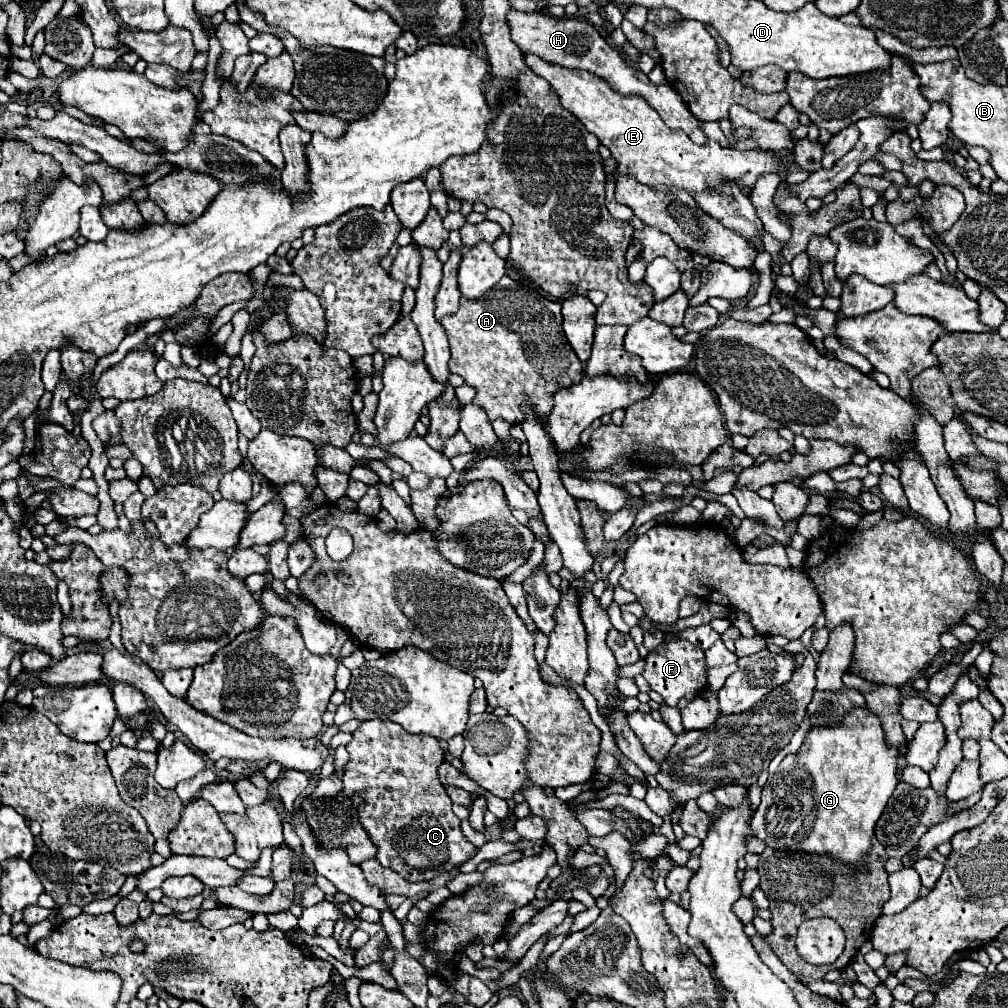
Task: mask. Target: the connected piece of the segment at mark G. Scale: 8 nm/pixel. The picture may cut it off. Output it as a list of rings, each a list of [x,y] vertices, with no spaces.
[[[868,709],[850,711],[850,715],[836,727],[814,727],[802,747],[794,755],[788,755],[778,771],[768,777],[762,789],[762,803],[750,823],[754,835],[764,841],[766,847],[802,851],[808,855],[830,855],[854,869],[854,865],[868,855],[876,821],[898,785],[896,757],[898,751],[886,747],[882,725]]]

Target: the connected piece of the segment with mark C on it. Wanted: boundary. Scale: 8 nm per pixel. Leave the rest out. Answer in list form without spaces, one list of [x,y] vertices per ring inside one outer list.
[[[372,719],[360,723],[360,727],[352,733],[352,741],[346,745],[346,749],[350,753],[350,761],[344,769],[342,791],[356,807],[358,821],[376,845],[376,857],[384,867],[394,869],[410,883],[420,883],[430,881],[442,873],[450,873],[454,867],[462,865],[476,853],[476,847],[462,833],[460,819],[452,813],[452,799],[448,797],[446,787],[438,777],[444,751],[436,739],[430,735],[412,735],[390,719]]]

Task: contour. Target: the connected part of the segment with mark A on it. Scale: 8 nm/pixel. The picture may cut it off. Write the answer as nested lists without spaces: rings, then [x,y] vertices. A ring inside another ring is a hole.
[[[504,275],[496,283],[496,287],[492,287],[492,291],[484,295],[484,299],[472,301],[462,297],[458,313],[440,321],[450,341],[450,371],[462,375],[464,381],[476,389],[476,397],[472,399],[472,403],[482,407],[490,421],[504,419],[512,425],[522,423],[524,403],[528,403],[536,415],[544,417],[552,407],[552,391],[556,391],[558,387],[570,387],[572,383],[578,383],[582,379],[584,367],[566,341],[560,309],[562,307],[558,301],[550,301],[534,285],[526,285]]]

